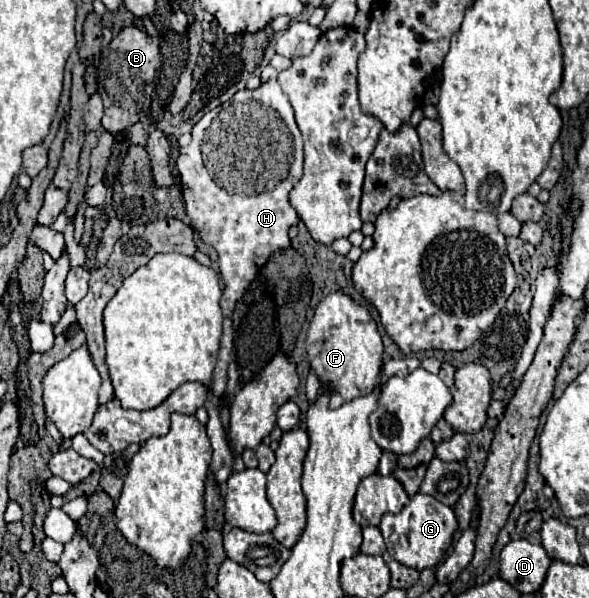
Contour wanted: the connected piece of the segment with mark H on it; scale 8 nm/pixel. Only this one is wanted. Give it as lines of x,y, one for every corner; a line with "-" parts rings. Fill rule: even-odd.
268,80
262,82
256,90
244,88
236,92
228,102
202,116
202,120
192,128
192,142
186,148
180,148
176,168
180,172
186,212
192,220
194,230
200,232
200,238
206,244
214,246
214,250
218,252
218,268
224,280
224,316
232,314
268,256
290,246
288,230
290,226
298,224
300,218
292,208
288,196
294,184
302,178
302,146
302,134
294,120
294,108
288,96
282,92
278,80

